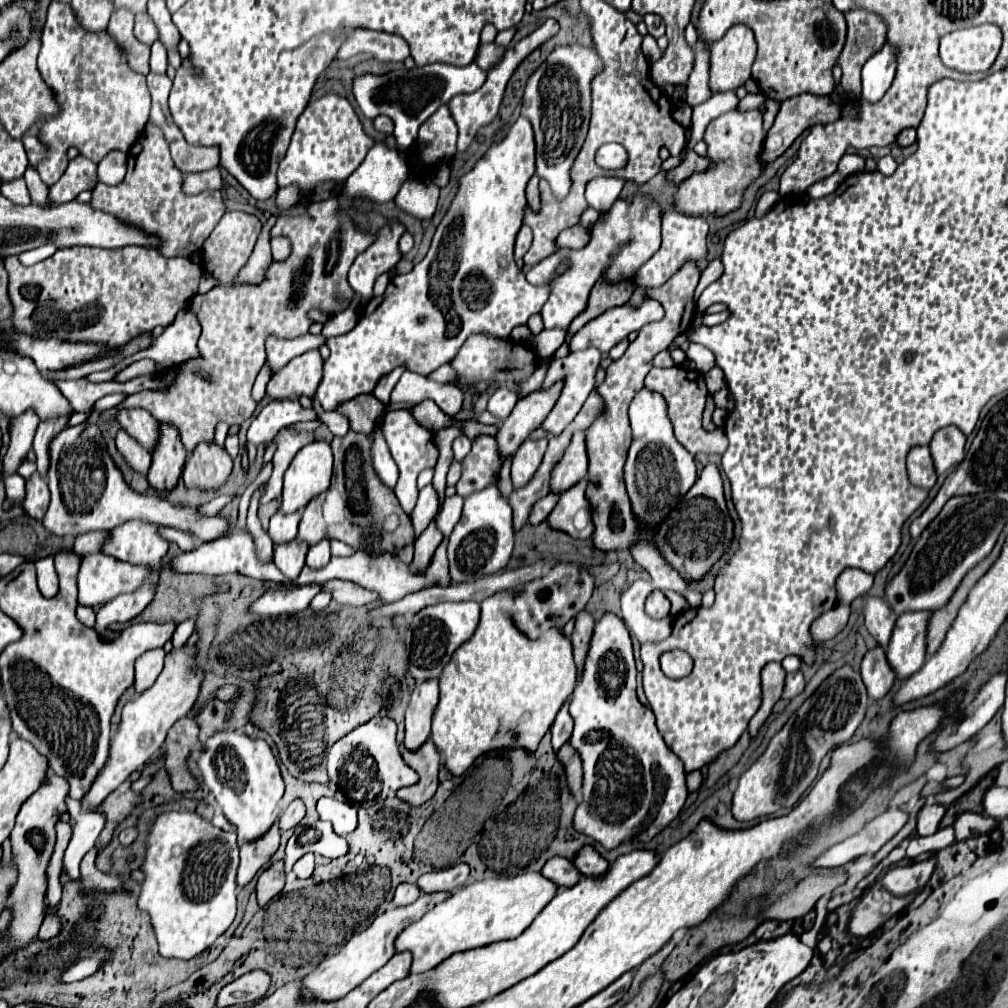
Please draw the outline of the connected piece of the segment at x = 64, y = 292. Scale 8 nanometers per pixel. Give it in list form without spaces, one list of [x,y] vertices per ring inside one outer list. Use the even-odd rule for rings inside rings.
[[[68,247],[58,249],[50,259],[24,267],[18,257],[4,257],[8,271],[8,295],[14,307],[12,327],[38,339],[60,339],[70,343],[96,343],[106,351],[118,349],[142,331],[156,325],[172,323],[176,313],[188,305],[188,299],[198,293],[202,269],[190,263],[188,257],[162,257],[150,247],[122,247],[122,249],[94,249],[94,247]]]

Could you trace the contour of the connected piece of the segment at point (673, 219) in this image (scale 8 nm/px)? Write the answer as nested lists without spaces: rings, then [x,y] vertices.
[[[664,213],[662,217],[662,247],[658,253],[650,257],[648,263],[640,267],[636,273],[636,285],[642,287],[660,287],[664,285],[676,271],[687,261],[698,262],[707,254],[706,239],[709,234],[709,225],[704,219],[697,217],[686,217],[682,213]]]

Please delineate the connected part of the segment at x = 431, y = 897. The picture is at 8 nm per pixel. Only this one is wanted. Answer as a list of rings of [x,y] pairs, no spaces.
[[[422,893],[414,903],[406,905],[406,907],[394,907],[388,909],[384,913],[380,913],[370,927],[366,927],[364,931],[356,933],[344,947],[340,953],[326,957],[314,971],[310,971],[304,977],[304,995],[308,999],[322,999],[322,1001],[332,1001],[332,999],[340,999],[346,993],[350,993],[354,987],[358,987],[364,979],[370,977],[370,973],[378,971],[382,965],[388,963],[388,959],[394,955],[394,939],[414,921],[418,921],[426,911],[430,911],[430,907],[438,905],[440,901],[446,901],[452,893]]]

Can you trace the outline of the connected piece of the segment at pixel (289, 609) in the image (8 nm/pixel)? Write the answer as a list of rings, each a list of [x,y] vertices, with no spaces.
[[[302,585],[294,591],[270,591],[258,597],[254,603],[250,603],[248,613],[260,615],[260,617],[282,617],[282,615],[296,615],[308,609],[312,597],[318,593],[318,585]]]

